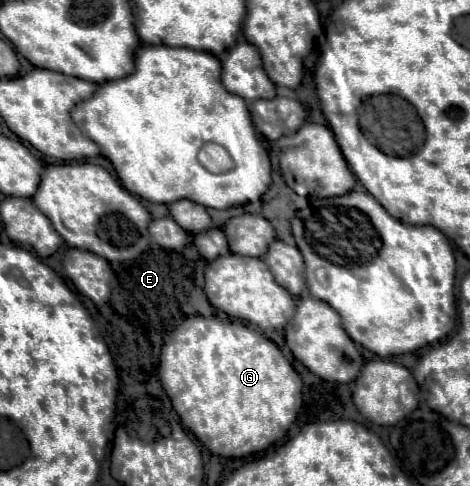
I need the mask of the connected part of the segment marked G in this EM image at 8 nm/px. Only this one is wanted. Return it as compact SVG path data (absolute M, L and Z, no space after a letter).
M192 315L174 329L162 347L158 377L180 421L210 453L220 457L246 457L264 451L286 435L302 407L302 379L282 351L256 329L216 317Z

